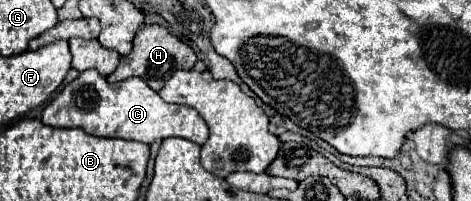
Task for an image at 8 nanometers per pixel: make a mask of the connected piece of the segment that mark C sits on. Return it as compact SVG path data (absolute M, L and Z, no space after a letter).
M97 70L81 72L71 84L67 84L55 100L51 100L41 116L43 124L55 128L83 128L87 134L103 138L127 138L151 144L169 136L187 138L195 144L205 144L209 128L201 114L191 106L167 104L145 80L127 78L117 84L109 84Z

